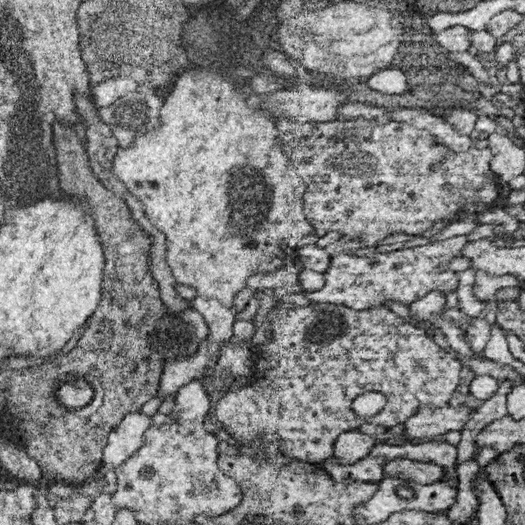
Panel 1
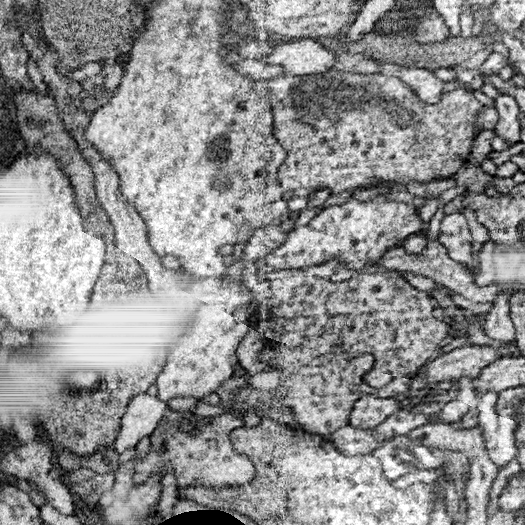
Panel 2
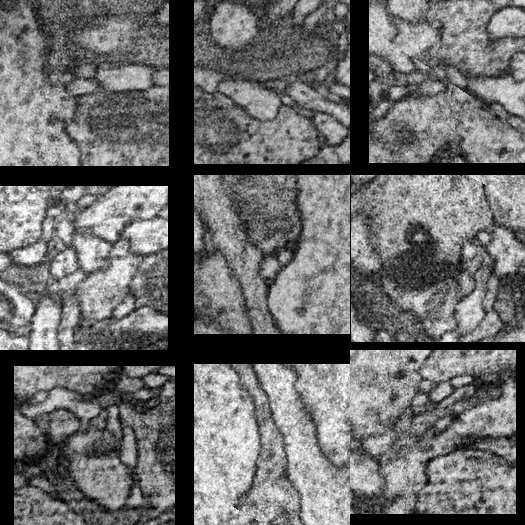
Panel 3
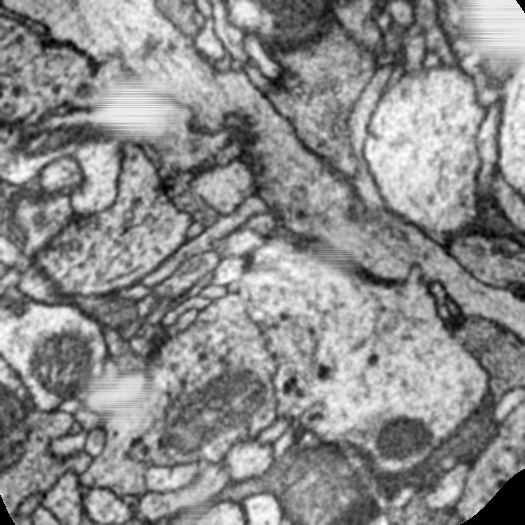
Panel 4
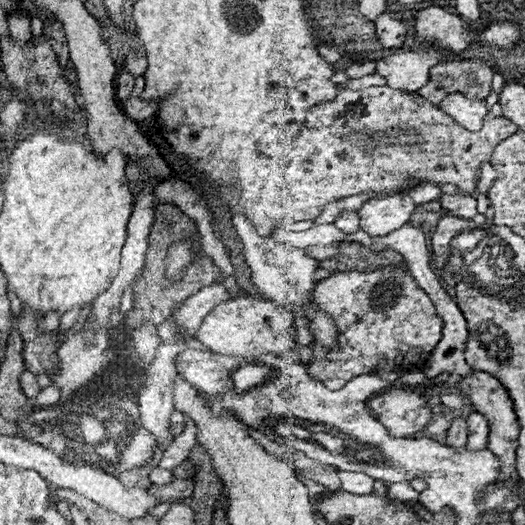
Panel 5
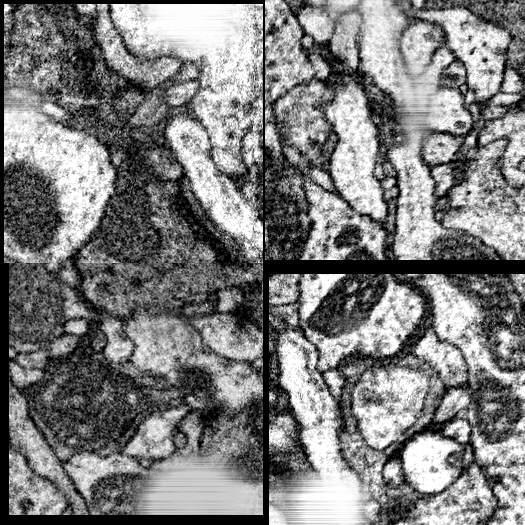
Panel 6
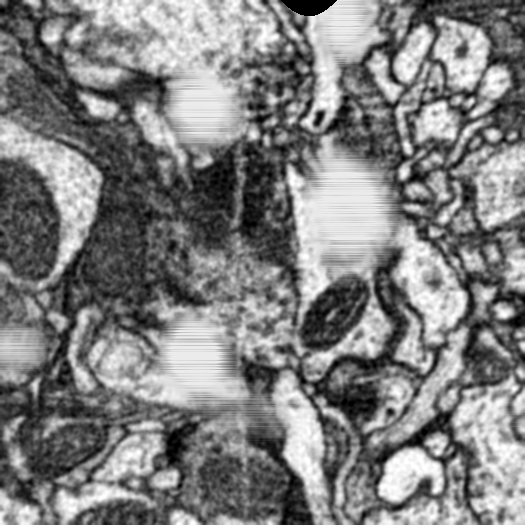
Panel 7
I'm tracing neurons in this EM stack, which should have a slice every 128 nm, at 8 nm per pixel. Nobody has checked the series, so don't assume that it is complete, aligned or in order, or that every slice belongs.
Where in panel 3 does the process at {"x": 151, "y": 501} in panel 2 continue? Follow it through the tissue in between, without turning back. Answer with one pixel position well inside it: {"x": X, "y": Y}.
{"x": 492, "y": 327}

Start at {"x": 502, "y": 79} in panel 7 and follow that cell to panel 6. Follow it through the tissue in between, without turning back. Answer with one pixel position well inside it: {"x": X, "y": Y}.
{"x": 513, "y": 82}

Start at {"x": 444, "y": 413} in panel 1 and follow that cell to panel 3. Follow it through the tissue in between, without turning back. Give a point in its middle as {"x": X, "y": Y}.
{"x": 139, "y": 197}

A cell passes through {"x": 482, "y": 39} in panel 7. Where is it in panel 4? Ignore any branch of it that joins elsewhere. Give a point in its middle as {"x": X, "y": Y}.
{"x": 100, "y": 505}

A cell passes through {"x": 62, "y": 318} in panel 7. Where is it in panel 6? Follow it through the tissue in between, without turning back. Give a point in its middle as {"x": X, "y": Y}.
{"x": 69, "y": 277}

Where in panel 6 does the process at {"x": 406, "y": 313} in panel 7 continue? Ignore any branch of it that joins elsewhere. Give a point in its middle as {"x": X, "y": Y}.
{"x": 451, "y": 367}

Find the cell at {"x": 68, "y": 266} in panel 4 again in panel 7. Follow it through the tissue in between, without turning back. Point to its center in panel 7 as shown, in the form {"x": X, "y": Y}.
{"x": 340, "y": 315}

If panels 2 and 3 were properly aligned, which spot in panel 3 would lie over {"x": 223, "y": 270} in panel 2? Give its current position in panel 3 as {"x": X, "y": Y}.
{"x": 367, "y": 466}

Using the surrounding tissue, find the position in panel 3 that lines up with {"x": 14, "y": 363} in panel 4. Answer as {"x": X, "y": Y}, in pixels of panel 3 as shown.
{"x": 139, "y": 476}

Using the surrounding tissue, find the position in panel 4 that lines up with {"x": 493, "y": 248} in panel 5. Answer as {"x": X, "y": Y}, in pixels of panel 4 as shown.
{"x": 58, "y": 381}

